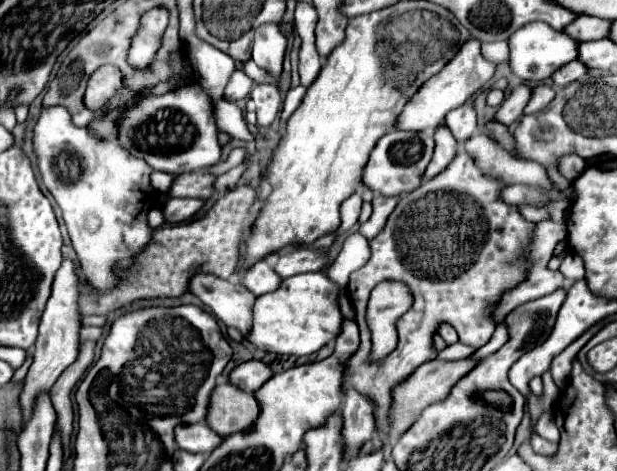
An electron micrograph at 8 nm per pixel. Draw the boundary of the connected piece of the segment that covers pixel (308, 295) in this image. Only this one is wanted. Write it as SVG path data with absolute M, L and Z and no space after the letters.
M321 271L283 279L277 291L265 293L255 299L253 325L245 339L257 349L279 355L309 355L319 351L325 343L339 335L339 327L343 321L337 305L339 291L341 287Z

